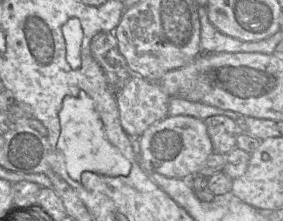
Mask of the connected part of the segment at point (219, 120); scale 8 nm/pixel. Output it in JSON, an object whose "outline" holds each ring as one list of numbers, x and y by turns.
{"outline":[[225,115,211,116,204,119,213,151,225,154,237,148,237,137,242,133,237,123]]}

